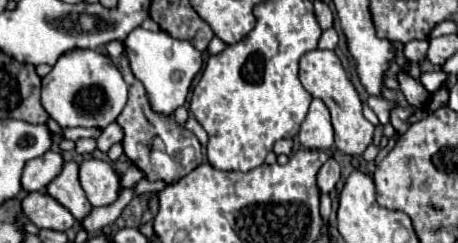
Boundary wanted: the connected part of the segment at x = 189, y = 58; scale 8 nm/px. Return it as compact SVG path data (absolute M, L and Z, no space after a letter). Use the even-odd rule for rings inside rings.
M141 26L135 28L123 44L125 44L135 78L139 78L147 90L147 98L151 102L153 112L171 116L179 106L185 104L191 80L201 70L201 64L203 64L201 52L187 40L175 40L163 30L149 32Z

